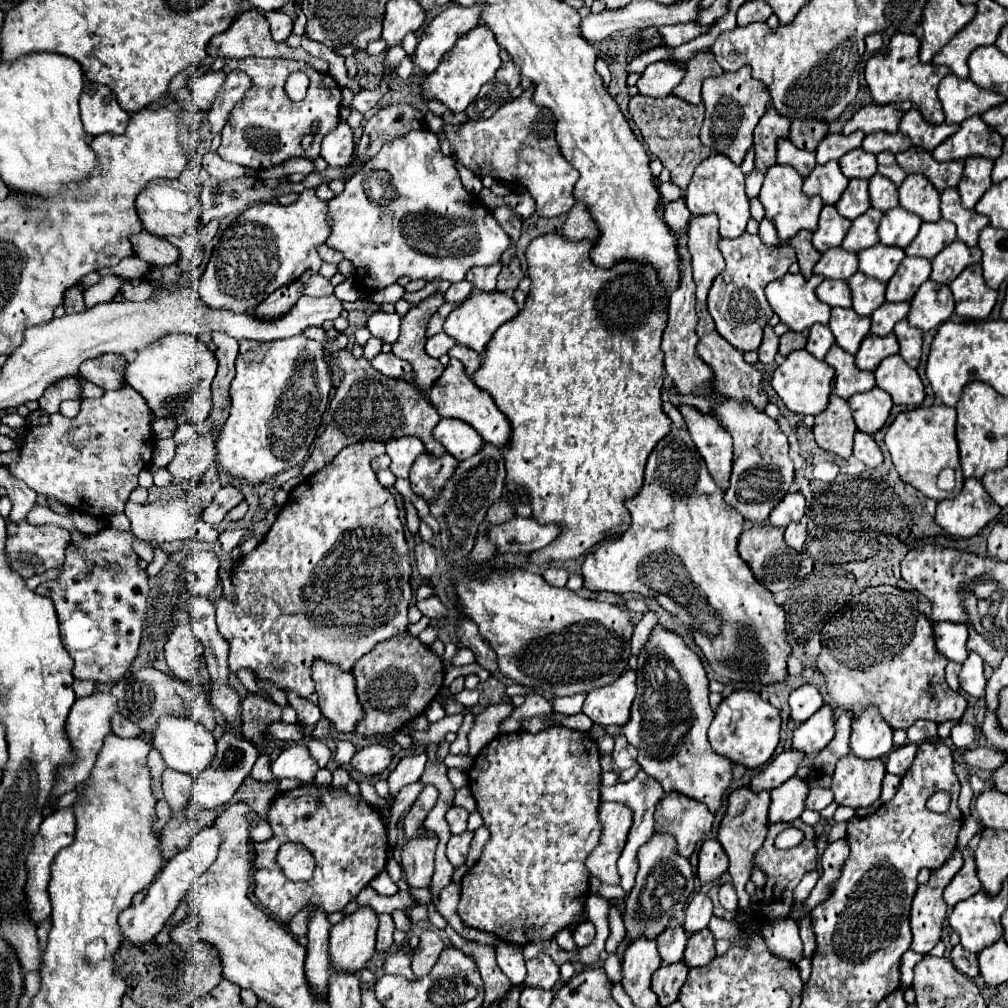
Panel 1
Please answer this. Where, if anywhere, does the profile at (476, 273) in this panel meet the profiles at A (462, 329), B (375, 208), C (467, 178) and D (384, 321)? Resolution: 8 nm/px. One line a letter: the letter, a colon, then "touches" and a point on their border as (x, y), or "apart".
A: touches (484, 291)
B: touches (472, 267)
C: apart
D: apart

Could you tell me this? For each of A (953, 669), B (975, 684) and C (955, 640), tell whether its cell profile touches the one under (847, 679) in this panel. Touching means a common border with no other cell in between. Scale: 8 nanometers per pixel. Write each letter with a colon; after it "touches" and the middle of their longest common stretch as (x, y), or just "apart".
A: touches (946, 681)
B: touches (964, 693)
C: touches (935, 643)

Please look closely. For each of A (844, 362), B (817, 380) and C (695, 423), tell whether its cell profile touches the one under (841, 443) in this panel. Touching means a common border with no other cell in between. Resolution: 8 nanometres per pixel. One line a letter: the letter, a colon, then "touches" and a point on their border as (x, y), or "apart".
A: touches (839, 396)
B: touches (826, 407)
C: apart

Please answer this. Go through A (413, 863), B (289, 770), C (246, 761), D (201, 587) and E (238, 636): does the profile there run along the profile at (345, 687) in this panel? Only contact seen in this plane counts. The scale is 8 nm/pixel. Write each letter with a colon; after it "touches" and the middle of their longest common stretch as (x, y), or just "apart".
A: apart
B: apart
C: apart
D: apart
E: touches (325, 662)

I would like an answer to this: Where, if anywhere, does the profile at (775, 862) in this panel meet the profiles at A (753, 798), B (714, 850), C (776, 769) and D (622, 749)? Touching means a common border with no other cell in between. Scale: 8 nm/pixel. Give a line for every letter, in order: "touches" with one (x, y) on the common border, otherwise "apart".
A: touches (761, 846)
B: apart
C: apart
D: apart

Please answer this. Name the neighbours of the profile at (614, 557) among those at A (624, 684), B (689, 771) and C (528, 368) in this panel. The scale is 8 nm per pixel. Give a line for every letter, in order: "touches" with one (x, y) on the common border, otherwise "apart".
A: apart
B: touches (705, 666)
C: touches (631, 496)

